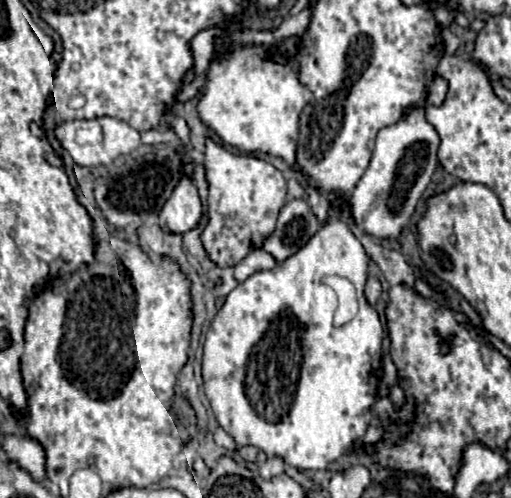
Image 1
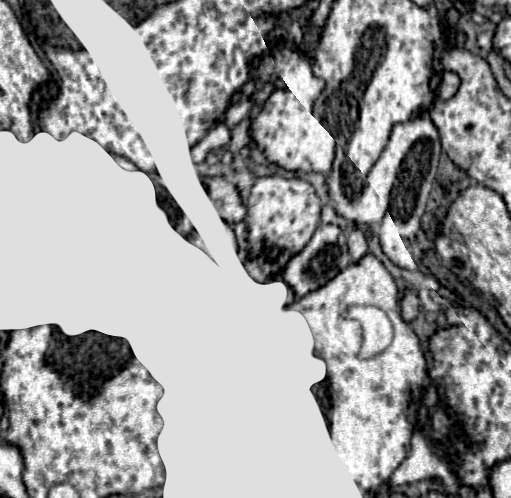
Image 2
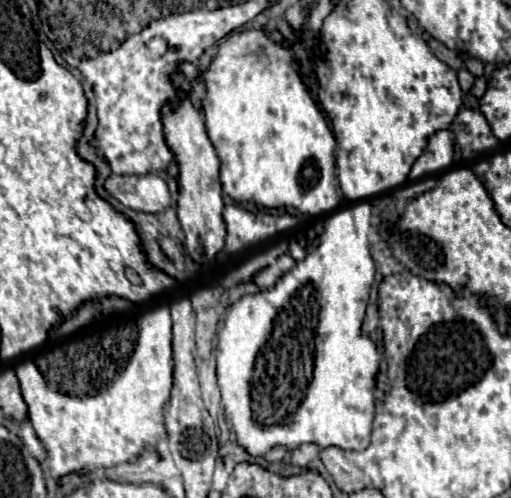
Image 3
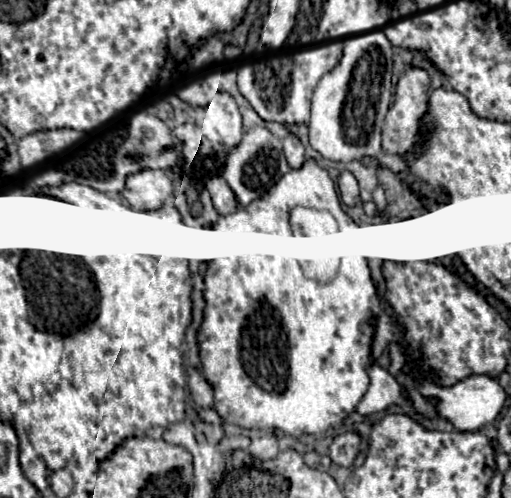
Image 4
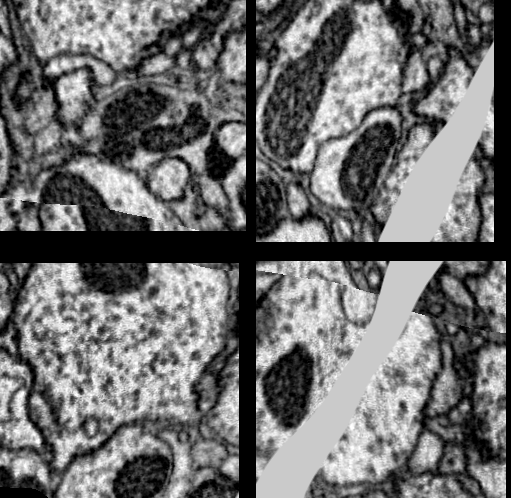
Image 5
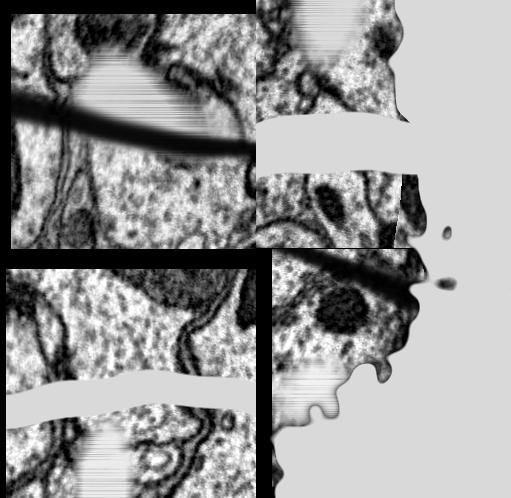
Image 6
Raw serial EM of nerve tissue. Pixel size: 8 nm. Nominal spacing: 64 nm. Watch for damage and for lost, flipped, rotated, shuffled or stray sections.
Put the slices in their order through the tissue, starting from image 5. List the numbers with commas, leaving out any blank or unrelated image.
5, 4, 2, 1, 6, 3

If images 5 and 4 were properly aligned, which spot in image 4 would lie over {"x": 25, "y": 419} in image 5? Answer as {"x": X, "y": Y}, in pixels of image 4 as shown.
{"x": 20, "y": 479}

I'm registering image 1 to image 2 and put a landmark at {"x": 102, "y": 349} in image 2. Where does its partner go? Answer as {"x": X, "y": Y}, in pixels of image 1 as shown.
{"x": 116, "y": 341}

